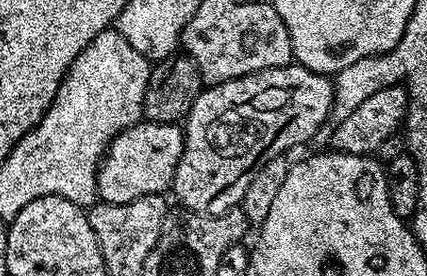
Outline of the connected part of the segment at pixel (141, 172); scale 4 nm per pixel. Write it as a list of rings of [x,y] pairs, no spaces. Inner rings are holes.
[[[141,120],[129,130],[123,130],[108,143],[97,169],[96,192],[99,201],[126,204],[142,196],[164,194],[171,187],[183,151],[184,131],[179,125]]]

